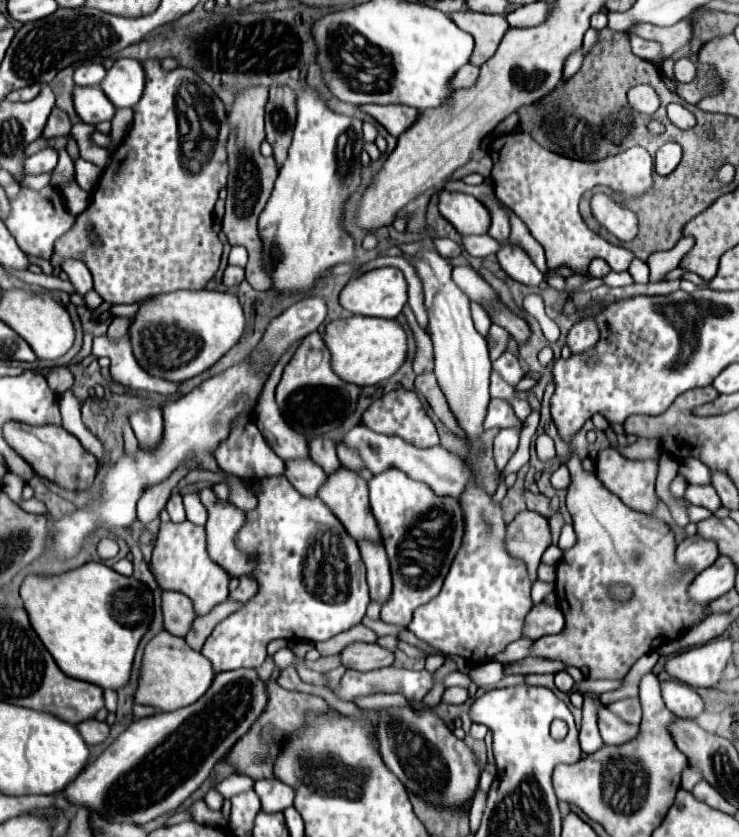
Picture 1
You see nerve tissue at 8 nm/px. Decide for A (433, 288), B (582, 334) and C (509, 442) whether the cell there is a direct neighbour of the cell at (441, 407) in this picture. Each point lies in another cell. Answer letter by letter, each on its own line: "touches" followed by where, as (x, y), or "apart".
A: touches (448, 404)
B: apart
C: apart

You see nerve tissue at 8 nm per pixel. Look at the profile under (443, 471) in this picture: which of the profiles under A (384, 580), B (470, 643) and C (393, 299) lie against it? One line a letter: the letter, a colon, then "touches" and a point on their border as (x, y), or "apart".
A: apart
B: touches (466, 486)
C: apart

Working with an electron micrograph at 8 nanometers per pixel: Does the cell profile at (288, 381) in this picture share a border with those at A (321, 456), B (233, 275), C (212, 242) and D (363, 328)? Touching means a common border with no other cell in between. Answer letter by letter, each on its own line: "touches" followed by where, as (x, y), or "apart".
A: touches (318, 435)
B: apart
C: apart
D: touches (332, 367)

